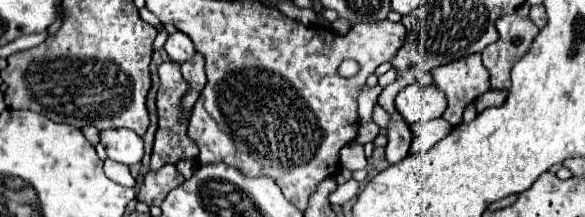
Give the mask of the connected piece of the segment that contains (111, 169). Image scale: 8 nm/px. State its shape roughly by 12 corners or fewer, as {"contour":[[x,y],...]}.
{"contour":[[105,159],[105,175],[125,187],[135,187],[129,167]]}

